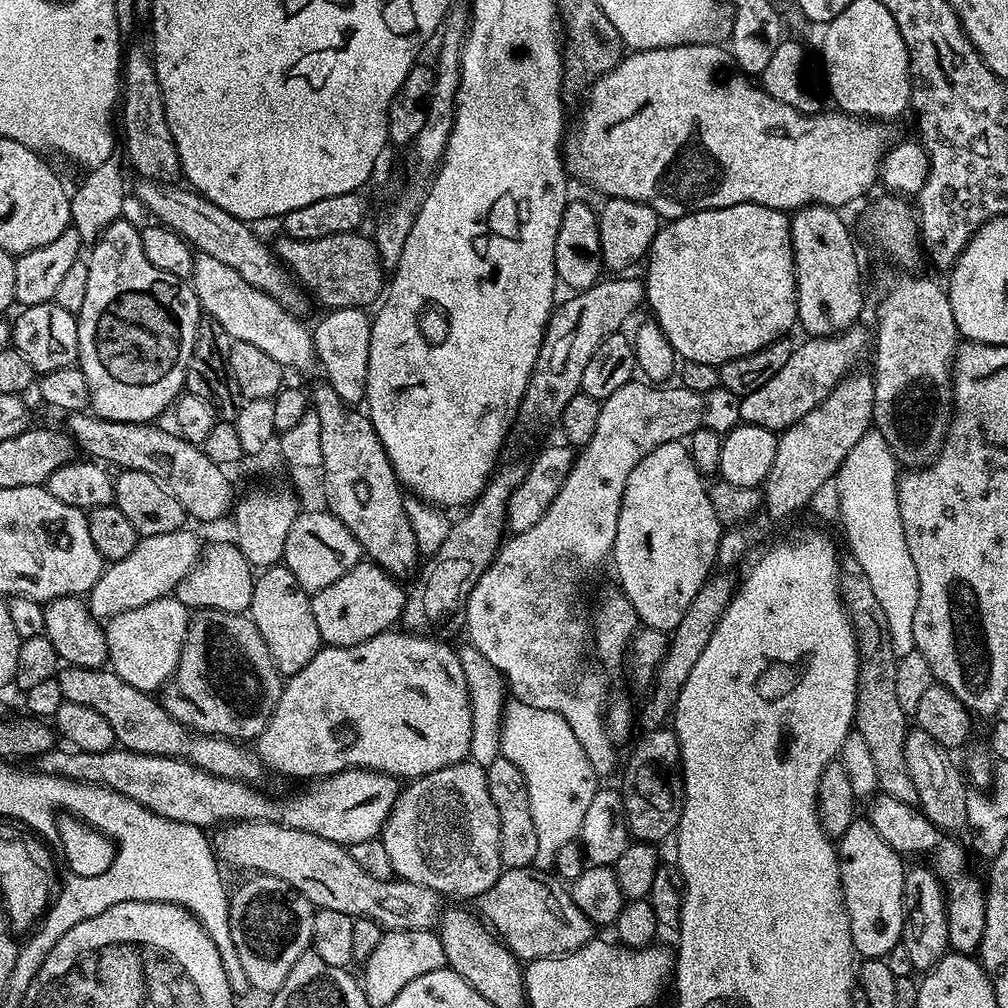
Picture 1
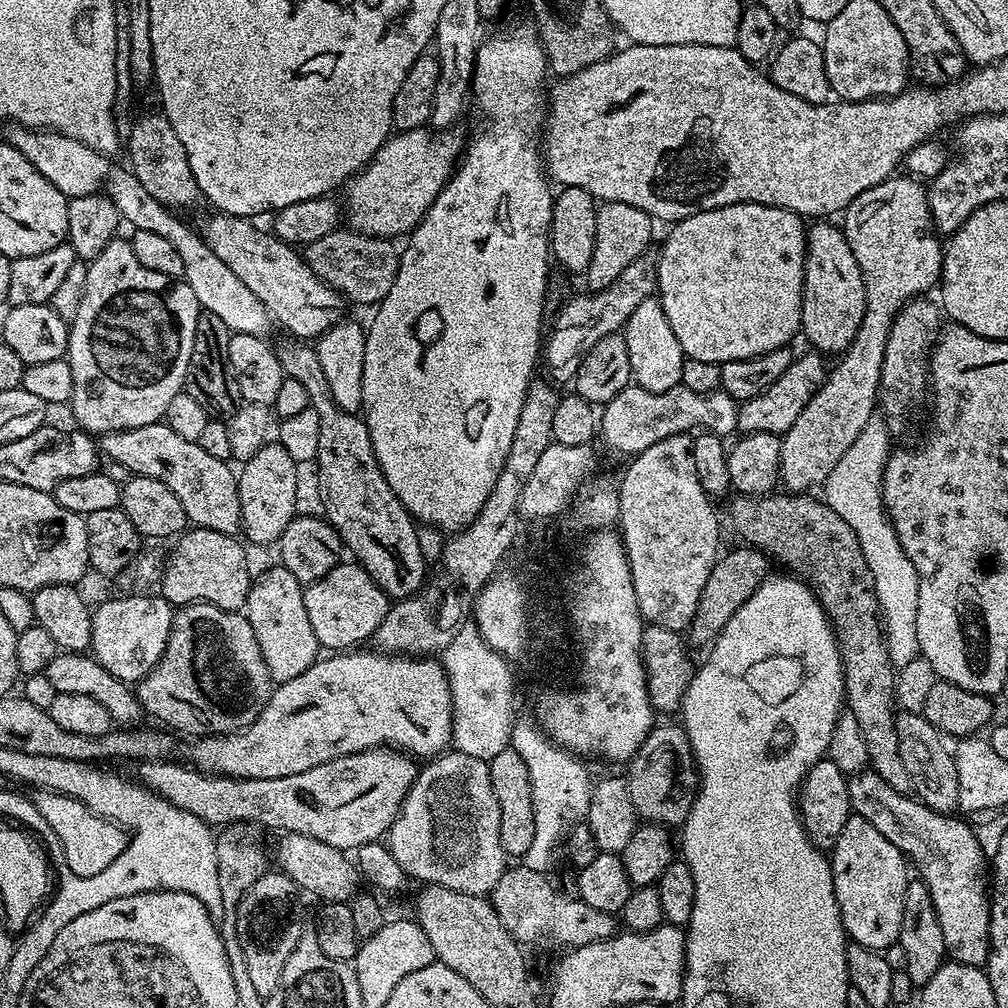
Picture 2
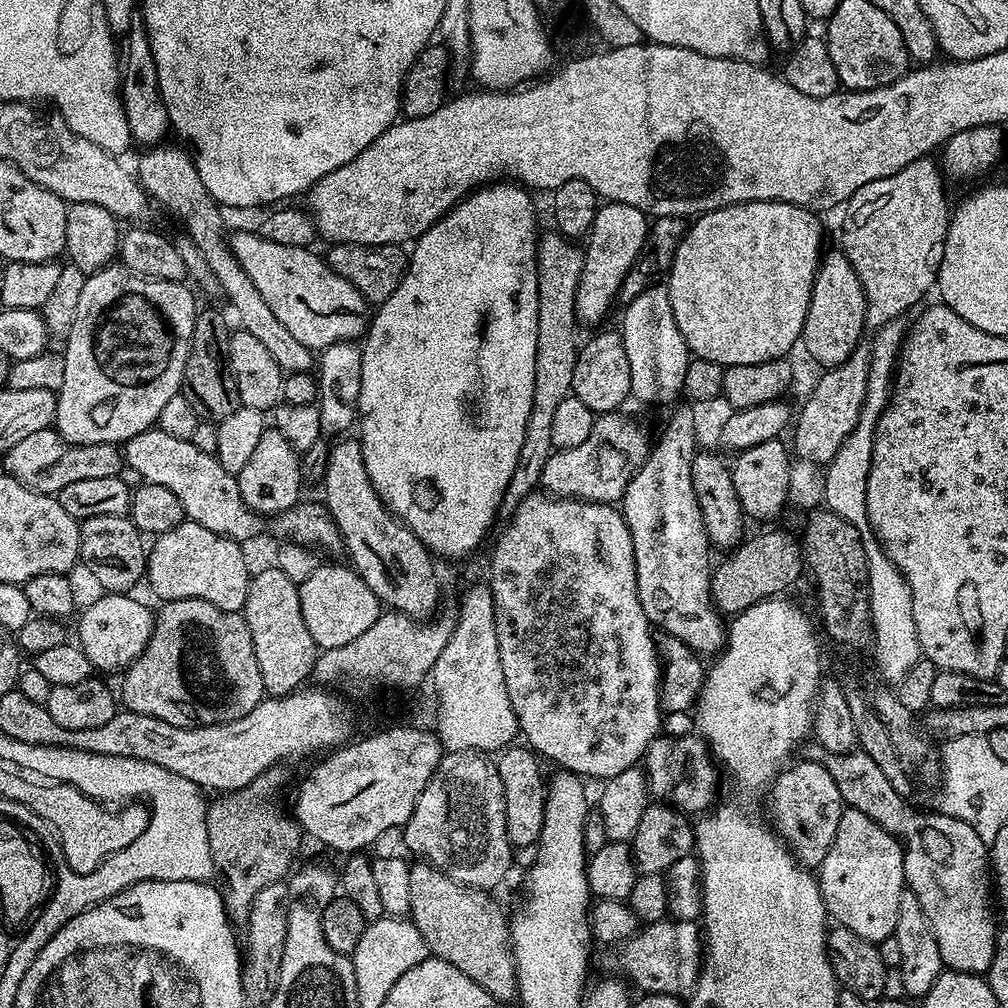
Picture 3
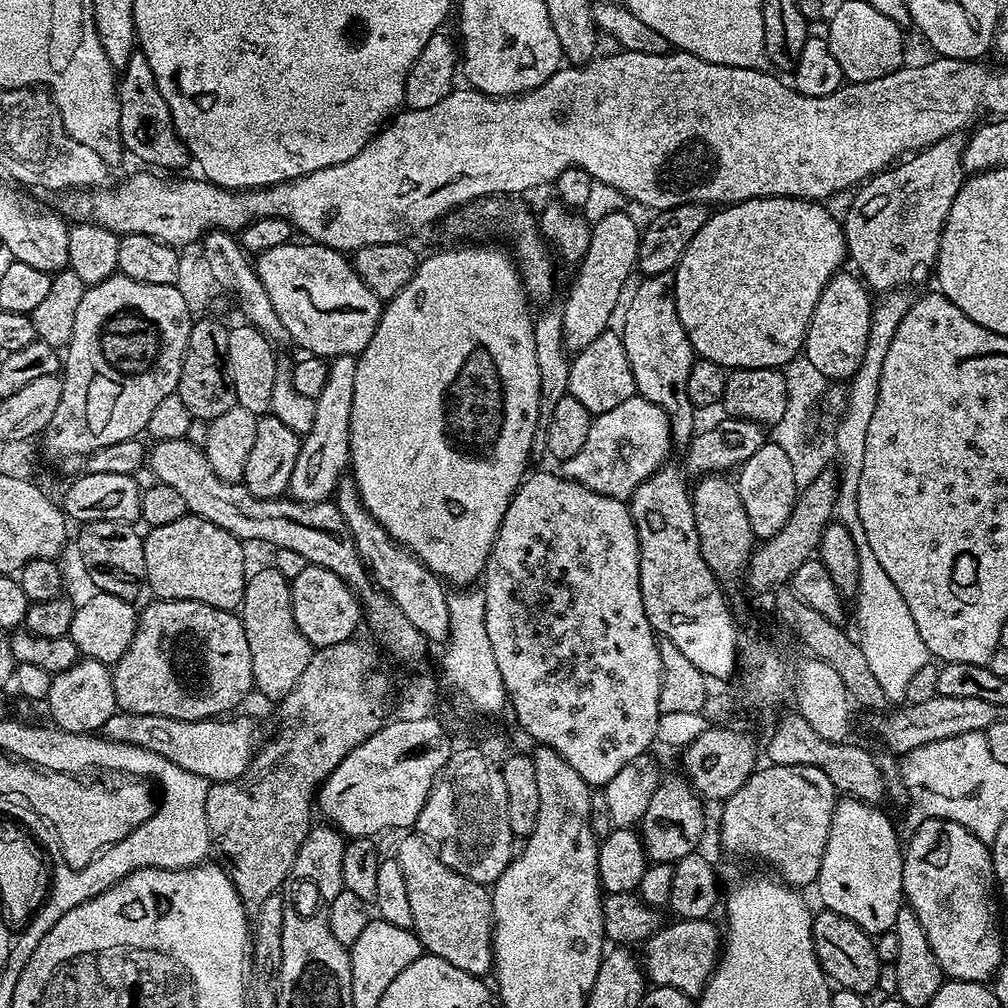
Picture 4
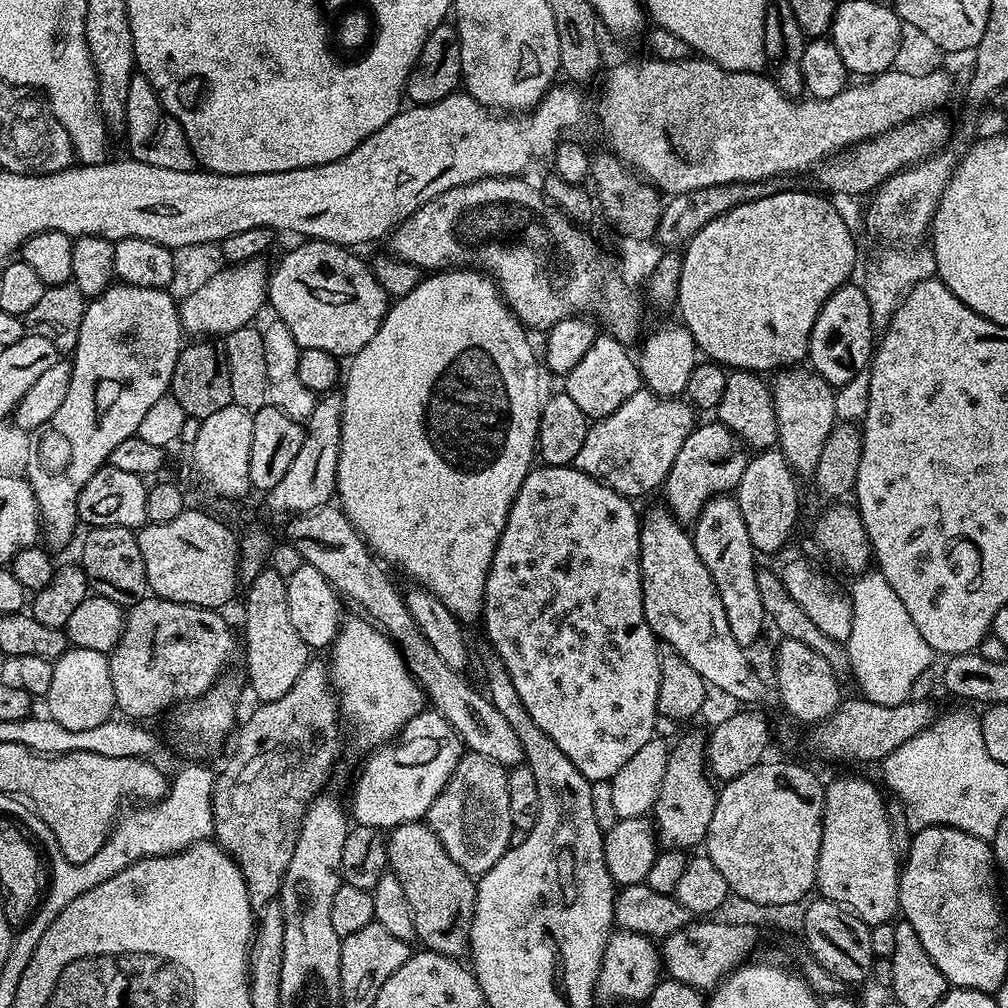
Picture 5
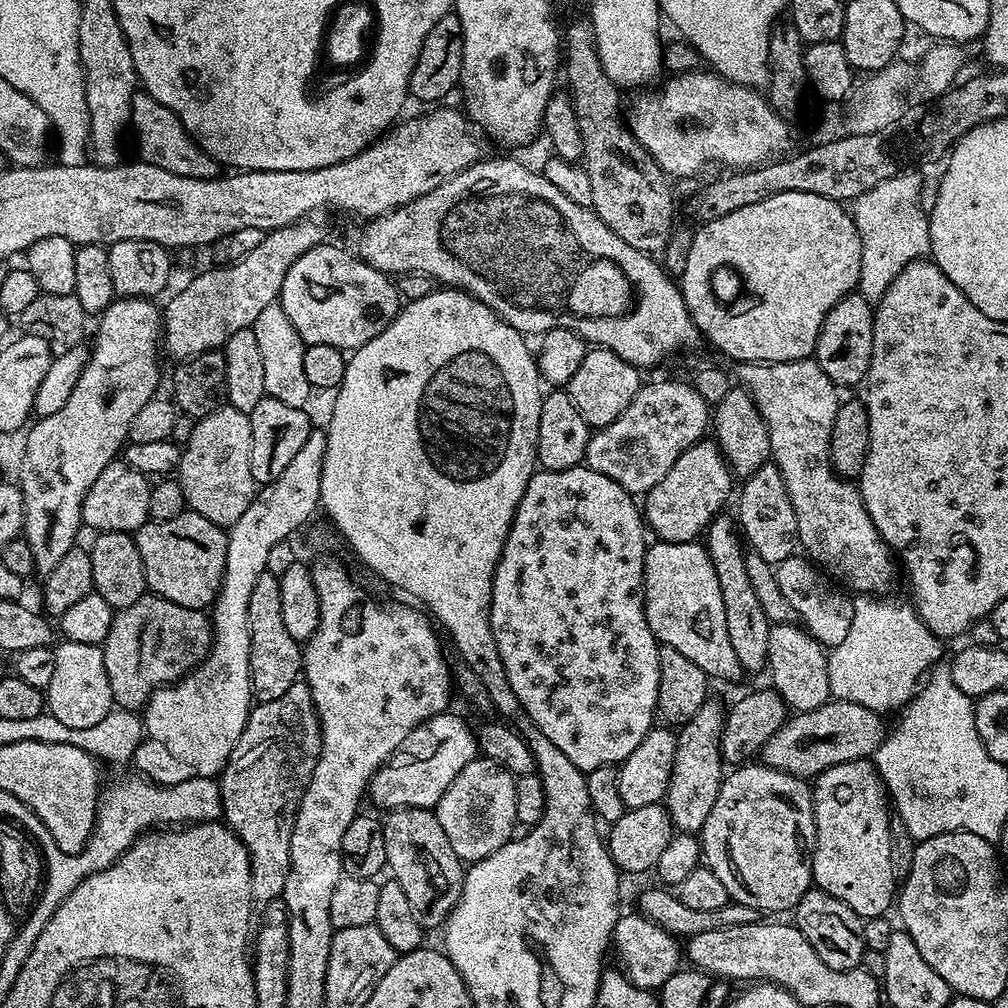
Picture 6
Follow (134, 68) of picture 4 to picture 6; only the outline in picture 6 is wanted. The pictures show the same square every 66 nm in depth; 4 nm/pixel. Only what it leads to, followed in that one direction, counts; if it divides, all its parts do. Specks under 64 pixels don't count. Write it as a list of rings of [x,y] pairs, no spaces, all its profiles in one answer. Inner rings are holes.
[[[143,90],[137,91],[136,97],[132,100],[132,123],[130,125],[131,135],[136,135],[136,148],[140,151],[139,159],[145,164],[162,166],[170,174],[178,174],[182,178],[202,178],[203,180],[213,180],[221,175],[222,165],[206,150],[202,150],[199,144],[193,140],[192,135],[182,126],[182,122],[162,102],[158,102],[150,93]]]

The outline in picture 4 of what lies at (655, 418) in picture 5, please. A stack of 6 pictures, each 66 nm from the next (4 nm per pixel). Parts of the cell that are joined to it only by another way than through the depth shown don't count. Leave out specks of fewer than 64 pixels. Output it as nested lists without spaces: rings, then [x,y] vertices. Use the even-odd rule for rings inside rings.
[[[637,394],[593,419],[582,450],[574,458],[563,461],[562,472],[598,494],[627,501],[643,480],[653,479],[656,471],[665,467],[664,459],[671,448],[674,441],[668,413],[647,395]]]

